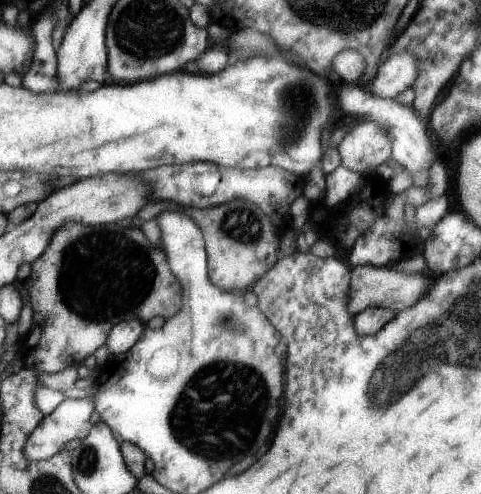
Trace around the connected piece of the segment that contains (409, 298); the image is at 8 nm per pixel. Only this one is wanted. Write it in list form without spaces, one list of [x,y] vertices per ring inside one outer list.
[[[354,266],[351,268],[349,310],[355,318],[358,312],[366,311],[369,307],[390,308],[396,313],[405,311],[406,308],[420,303],[433,291],[433,276],[427,270],[423,272],[400,272],[392,266]]]

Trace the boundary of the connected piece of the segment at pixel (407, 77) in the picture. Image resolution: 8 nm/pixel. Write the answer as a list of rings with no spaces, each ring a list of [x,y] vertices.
[[[410,50],[396,52],[382,64],[381,71],[368,89],[381,98],[395,99],[417,82],[421,70],[416,58],[418,56]]]

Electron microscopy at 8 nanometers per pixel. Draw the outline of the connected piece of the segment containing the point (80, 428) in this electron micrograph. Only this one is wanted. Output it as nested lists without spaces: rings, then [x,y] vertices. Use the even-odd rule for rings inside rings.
[[[94,395],[90,398],[64,400],[51,414],[45,416],[32,438],[32,444],[25,449],[26,457],[30,460],[47,460],[63,450],[64,444],[74,439],[82,439],[92,428],[90,416],[94,412]]]

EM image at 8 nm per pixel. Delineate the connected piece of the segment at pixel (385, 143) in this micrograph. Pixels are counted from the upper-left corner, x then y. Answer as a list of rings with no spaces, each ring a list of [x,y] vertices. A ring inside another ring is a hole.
[[[374,122],[356,123],[337,147],[341,165],[356,173],[372,173],[392,158],[393,142],[385,128]]]

